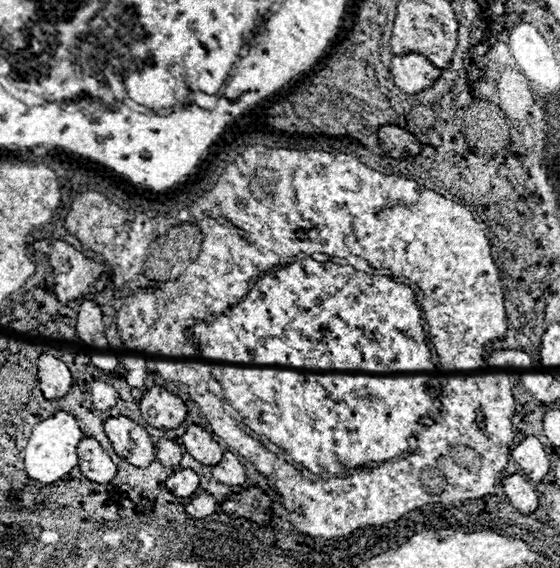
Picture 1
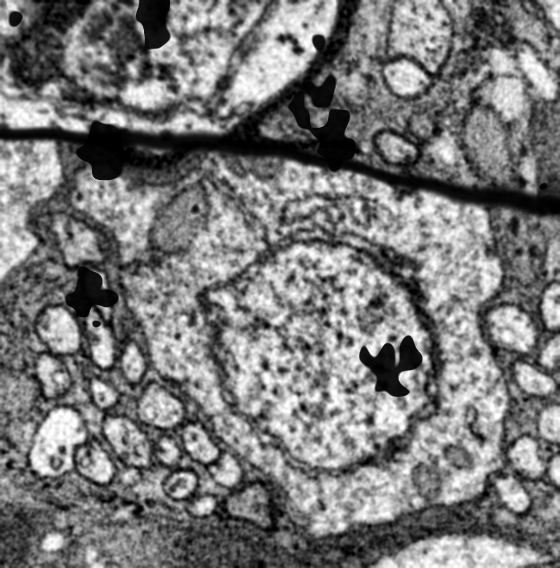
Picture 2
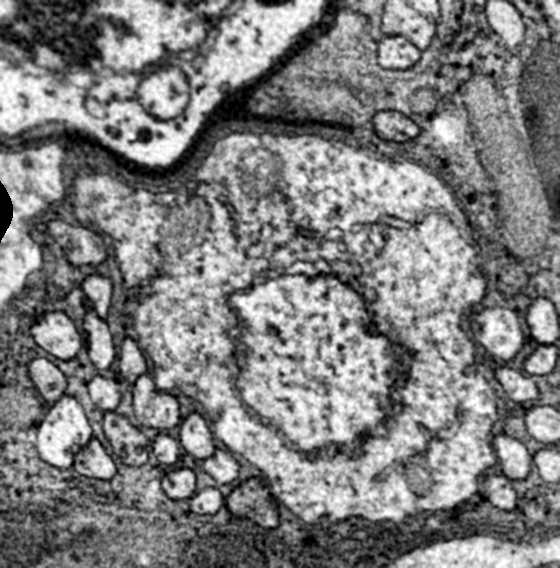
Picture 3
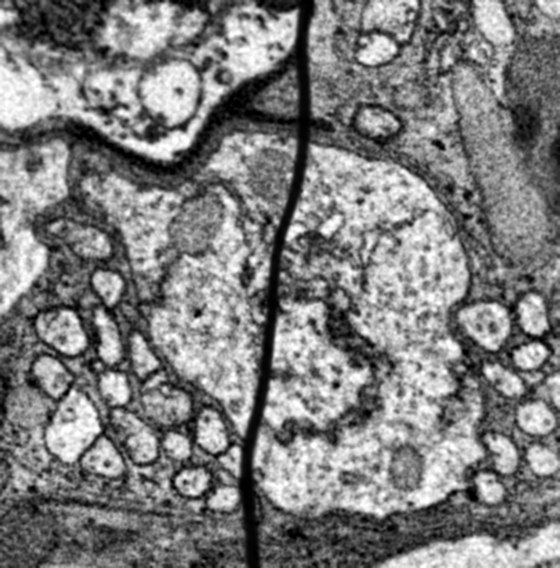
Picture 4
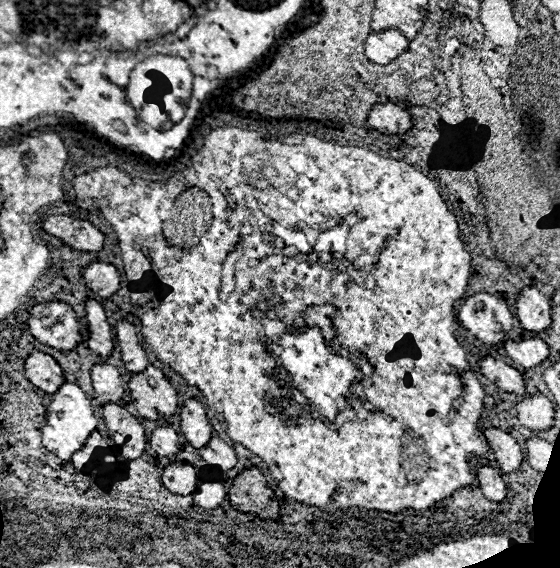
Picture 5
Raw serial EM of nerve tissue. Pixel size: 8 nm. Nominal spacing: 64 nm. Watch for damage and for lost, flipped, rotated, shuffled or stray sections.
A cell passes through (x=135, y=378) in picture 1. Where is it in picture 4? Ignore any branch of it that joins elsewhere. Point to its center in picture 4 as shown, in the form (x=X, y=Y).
(x=144, y=363)

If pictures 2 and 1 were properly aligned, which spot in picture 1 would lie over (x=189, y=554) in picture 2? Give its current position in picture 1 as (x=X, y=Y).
(x=190, y=551)

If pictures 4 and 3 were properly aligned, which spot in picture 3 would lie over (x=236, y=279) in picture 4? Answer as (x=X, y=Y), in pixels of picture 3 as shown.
(x=223, y=278)

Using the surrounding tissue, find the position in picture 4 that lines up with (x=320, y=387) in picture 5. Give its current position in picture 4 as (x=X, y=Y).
(x=308, y=386)

